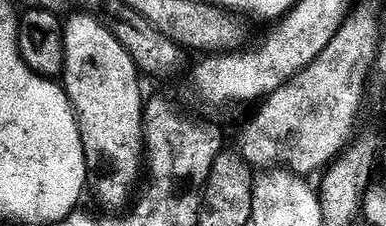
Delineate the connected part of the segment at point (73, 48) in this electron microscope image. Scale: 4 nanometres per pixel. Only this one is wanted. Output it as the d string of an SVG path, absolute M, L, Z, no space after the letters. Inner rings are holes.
M72 16L69 17L72 19L67 19L66 25L64 27L64 43L66 44L66 60L64 61L64 72L62 75L62 85L64 91L68 93L68 99L72 101L72 108L76 112L76 117L80 123L80 139L82 140L82 148L84 149L85 154L88 156L88 168L89 171L94 175L94 186L96 182L96 194L100 197L100 202L104 206L124 206L127 207L129 205L128 197L132 194L132 189L135 188L136 185L140 182L140 170L142 174L142 167L145 165L146 162L146 147L144 144L144 108L146 105L146 94L143 94L140 91L140 81L142 81L142 75L139 70L136 69L136 65L134 64L134 60L130 56L130 52L126 52L126 48L122 48L122 44L113 36L111 29L99 17L96 16Z

